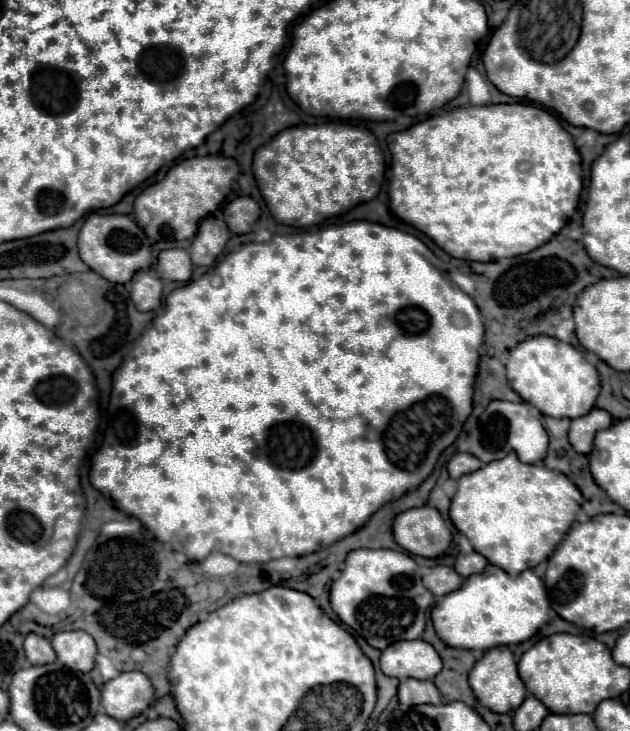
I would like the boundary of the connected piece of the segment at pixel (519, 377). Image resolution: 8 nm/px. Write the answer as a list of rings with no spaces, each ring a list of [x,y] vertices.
[[[531,336],[519,342],[507,360],[507,380],[525,402],[551,418],[579,418],[587,414],[601,390],[599,374],[585,360],[583,352],[551,336]]]

